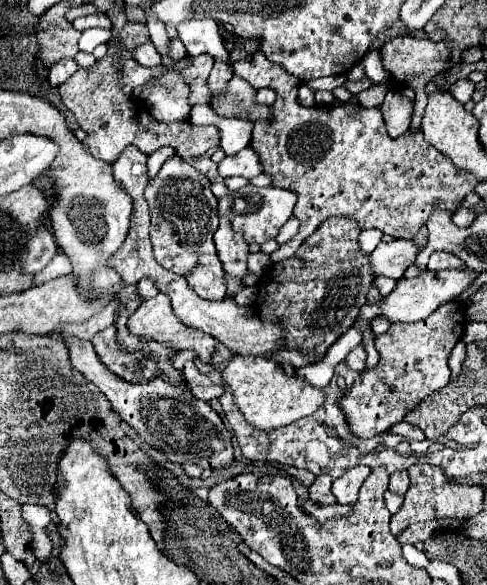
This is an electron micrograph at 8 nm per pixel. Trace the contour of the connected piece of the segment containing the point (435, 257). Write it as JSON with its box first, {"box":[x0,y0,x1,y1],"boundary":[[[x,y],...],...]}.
{"box":[427,251,467,271],"boundary":[[[435,251],[435,253],[431,255],[431,259],[429,259],[427,269],[431,269],[431,271],[441,271],[441,269],[467,269],[467,267],[465,267],[465,263],[463,263],[459,257],[449,255],[449,253],[445,253],[445,251]]]}

